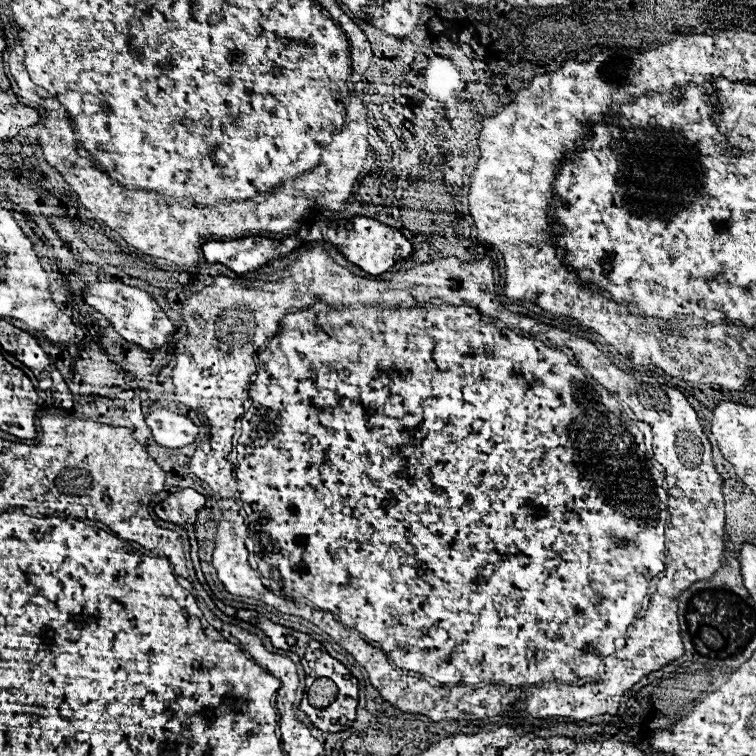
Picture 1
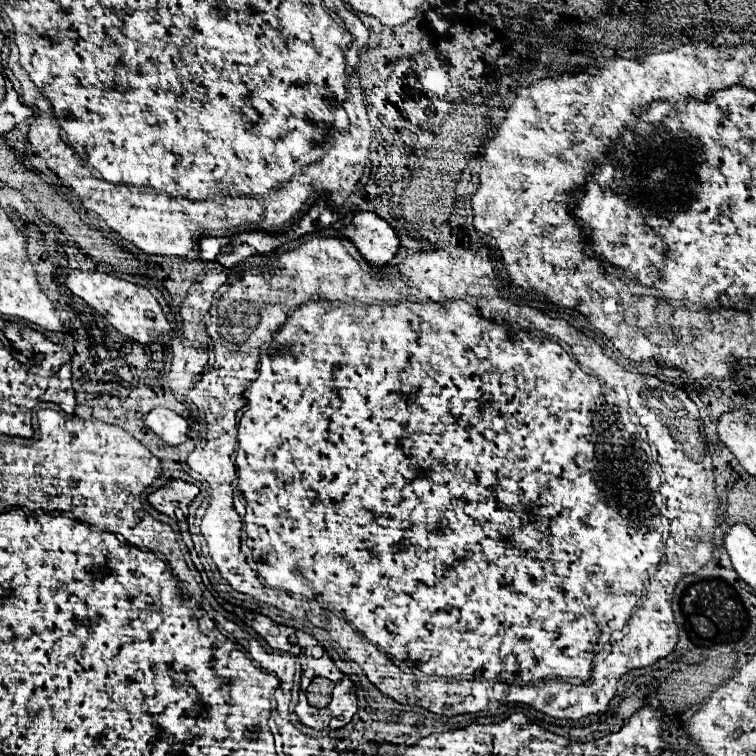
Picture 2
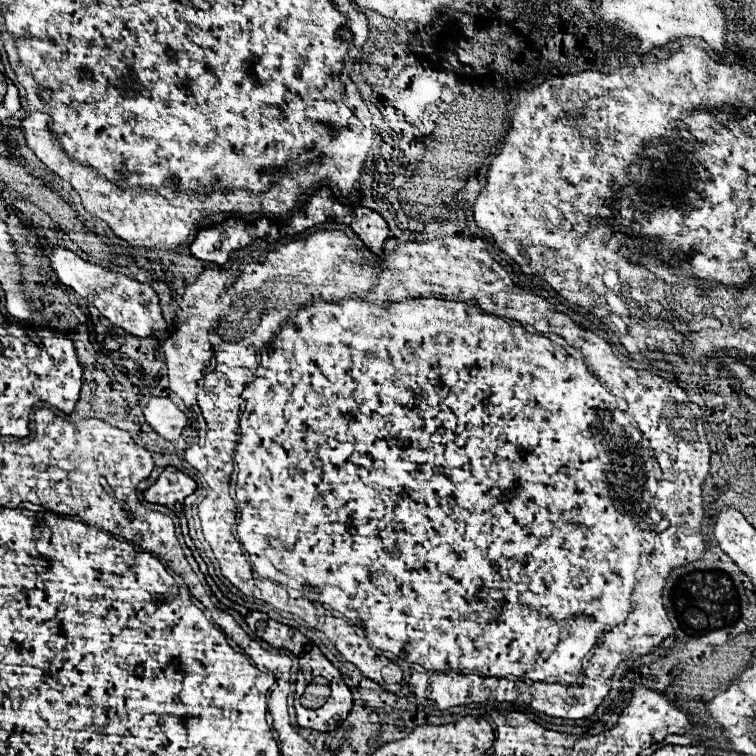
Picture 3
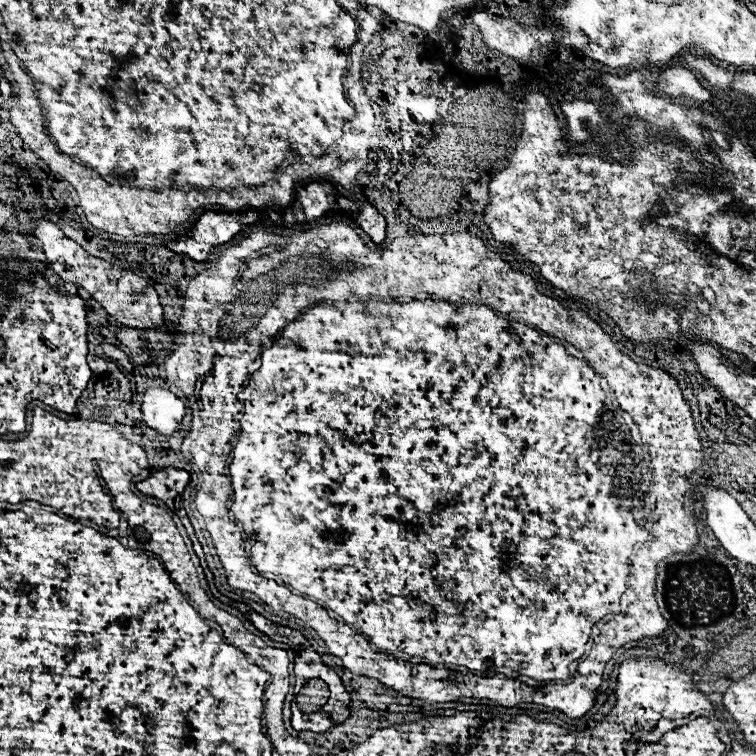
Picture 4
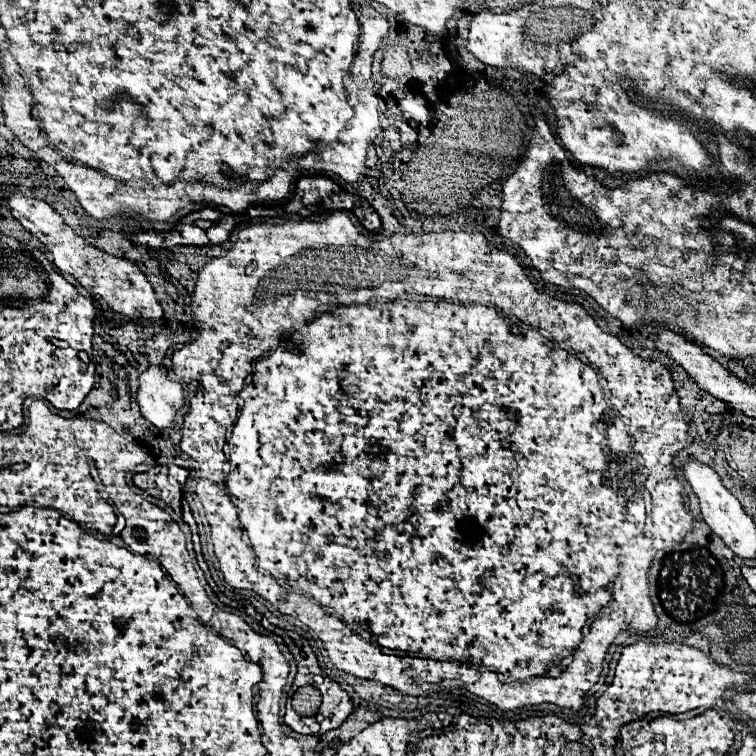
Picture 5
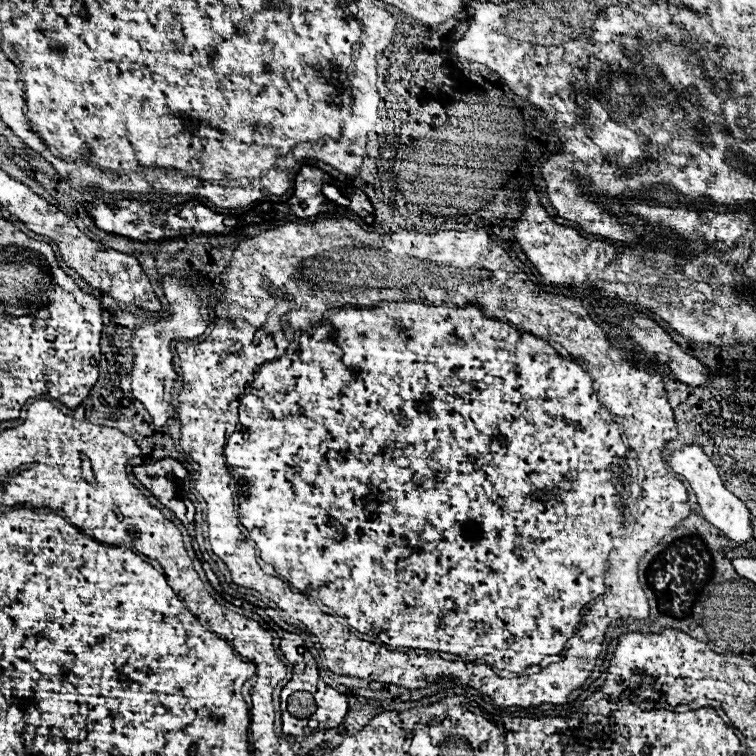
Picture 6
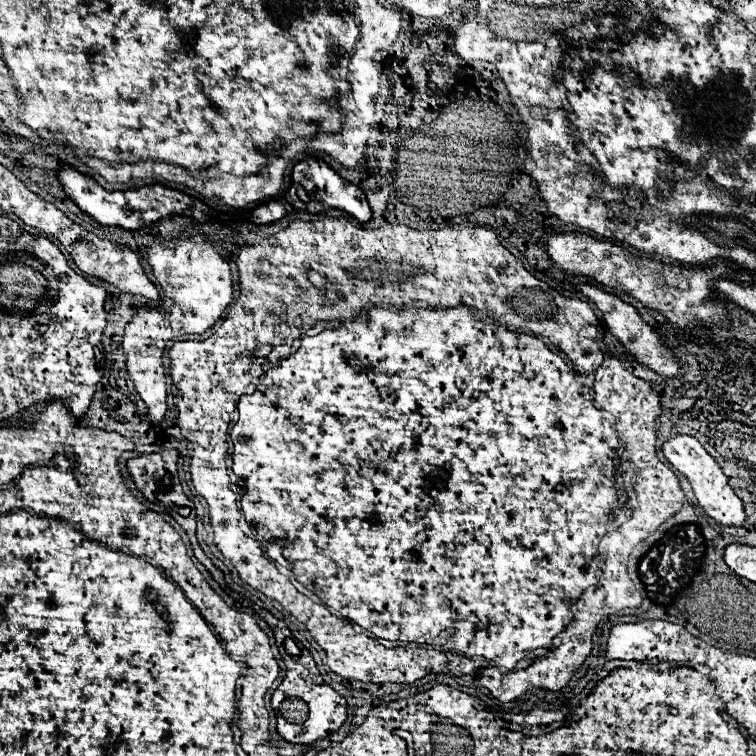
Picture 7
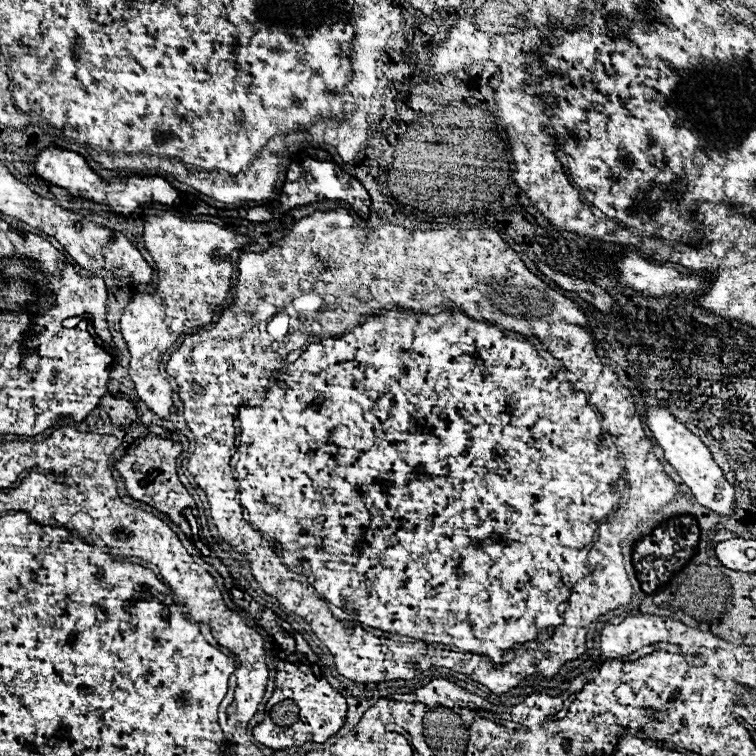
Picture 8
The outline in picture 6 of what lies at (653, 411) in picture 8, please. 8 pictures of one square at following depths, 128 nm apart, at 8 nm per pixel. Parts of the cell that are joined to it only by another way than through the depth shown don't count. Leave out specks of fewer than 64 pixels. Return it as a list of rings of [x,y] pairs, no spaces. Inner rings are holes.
[[[692,444],[692,446],[686,446],[686,448],[682,448],[682,450],[676,450],[676,452],[668,458],[668,462],[670,462],[670,466],[672,466],[674,472],[682,474],[682,476],[690,482],[692,490],[696,492],[698,504],[700,504],[700,508],[702,508],[702,514],[704,514],[704,518],[706,518],[712,526],[716,526],[716,528],[718,528],[728,540],[732,540],[736,546],[742,546],[742,544],[746,544],[746,542],[752,538],[752,520],[750,520],[750,512],[748,512],[746,504],[744,504],[742,500],[738,500],[734,494],[730,494],[730,492],[724,488],[716,466],[710,462],[710,458],[702,452],[700,446]]]

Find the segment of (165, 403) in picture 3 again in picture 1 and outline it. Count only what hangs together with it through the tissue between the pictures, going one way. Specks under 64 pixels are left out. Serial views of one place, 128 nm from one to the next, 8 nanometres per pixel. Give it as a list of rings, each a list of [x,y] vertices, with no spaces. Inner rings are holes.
[[[156,410],[148,414],[146,424],[150,426],[154,440],[164,448],[188,446],[198,436],[198,426],[188,416],[170,410]]]

